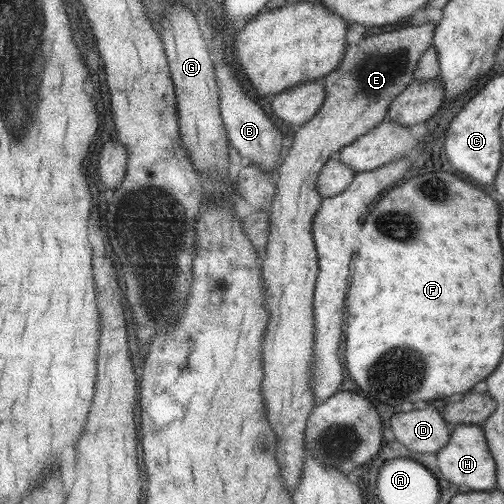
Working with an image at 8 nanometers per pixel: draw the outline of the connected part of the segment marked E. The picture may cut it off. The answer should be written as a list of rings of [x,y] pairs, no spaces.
[[[425,22],[421,25],[391,30],[391,32],[377,33],[362,38],[355,45],[346,45],[346,50],[339,62],[338,68],[328,72],[324,77],[325,98],[319,111],[303,125],[294,128],[293,143],[287,156],[276,166],[275,196],[269,208],[269,234],[265,244],[264,260],[260,264],[261,279],[263,279],[263,295],[265,302],[263,307],[269,311],[269,322],[265,324],[261,338],[261,367],[263,367],[263,380],[261,382],[261,397],[263,397],[263,411],[267,416],[267,423],[275,433],[277,452],[275,459],[279,465],[279,477],[287,489],[287,493],[293,496],[293,489],[301,477],[303,469],[303,432],[309,412],[317,400],[311,392],[311,361],[313,361],[313,293],[317,278],[318,264],[317,253],[311,235],[311,218],[317,208],[321,206],[321,195],[315,189],[317,176],[325,161],[341,148],[347,147],[359,136],[371,131],[377,124],[385,120],[389,104],[408,84],[413,81],[412,72],[418,63],[421,53],[432,45],[432,34],[435,25]]]

